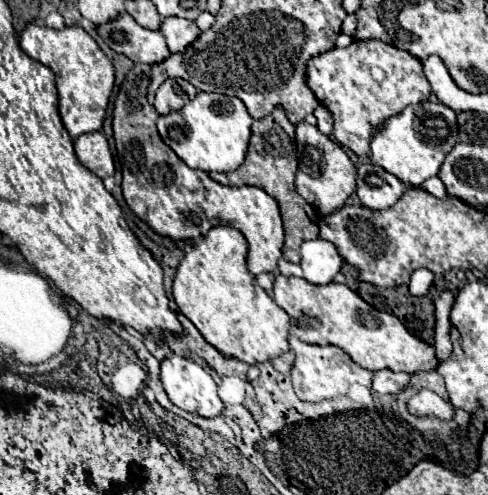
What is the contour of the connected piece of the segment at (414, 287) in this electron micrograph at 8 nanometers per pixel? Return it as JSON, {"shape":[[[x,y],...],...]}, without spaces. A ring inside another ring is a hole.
{"shape":[[[420,268],[420,270],[416,270],[416,272],[410,276],[408,292],[410,292],[412,296],[424,296],[424,294],[428,292],[432,280],[434,280],[434,274],[432,274],[430,270],[426,270],[426,268]]]}

